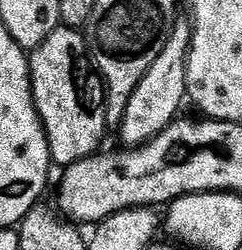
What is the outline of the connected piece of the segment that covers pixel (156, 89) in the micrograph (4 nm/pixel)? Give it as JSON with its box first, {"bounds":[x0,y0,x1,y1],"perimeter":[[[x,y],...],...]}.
{"bounds":[119,18,193,146],"perimeter":[[[185,18],[178,19],[173,27],[173,33],[169,39],[169,45],[151,62],[147,74],[135,86],[135,90],[129,95],[127,110],[123,114],[123,122],[119,129],[122,145],[140,146],[149,140],[155,139],[168,124],[178,119],[181,103],[186,103],[187,66],[189,65],[189,44],[193,40],[193,29],[190,21]]]}

